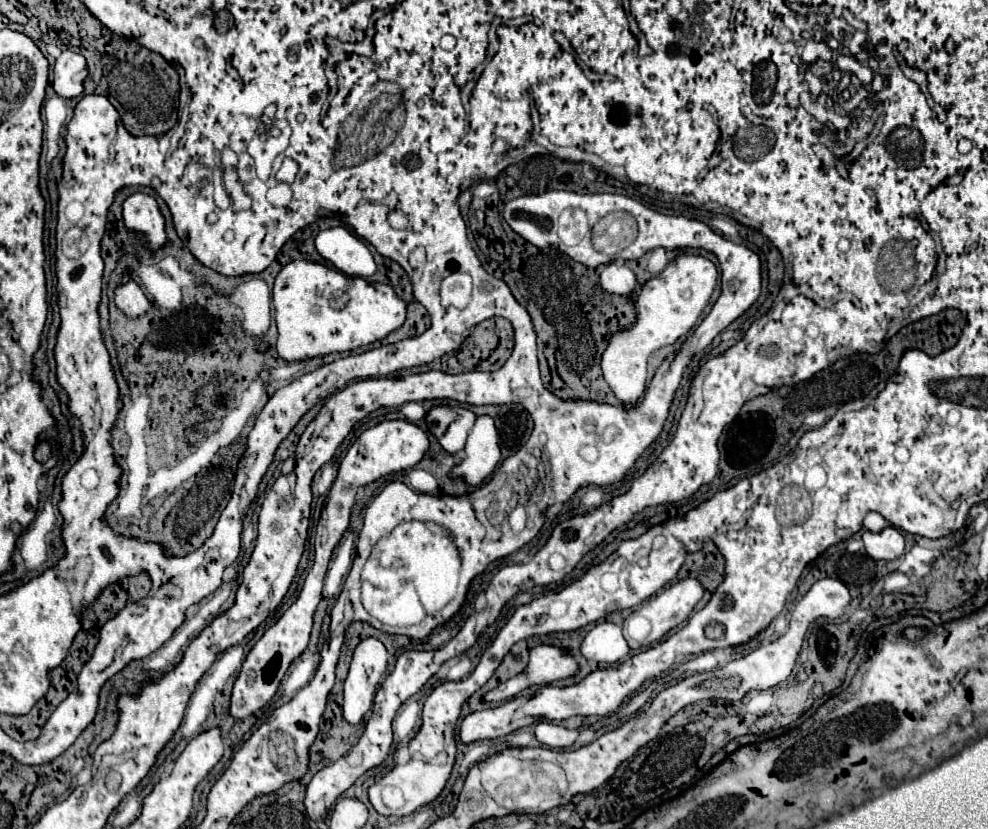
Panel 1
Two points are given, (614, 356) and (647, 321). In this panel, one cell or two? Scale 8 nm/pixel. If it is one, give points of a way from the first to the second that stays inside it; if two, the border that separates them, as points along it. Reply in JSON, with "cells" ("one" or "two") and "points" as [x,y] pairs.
{"cells":"one","points":[[632,341]]}

